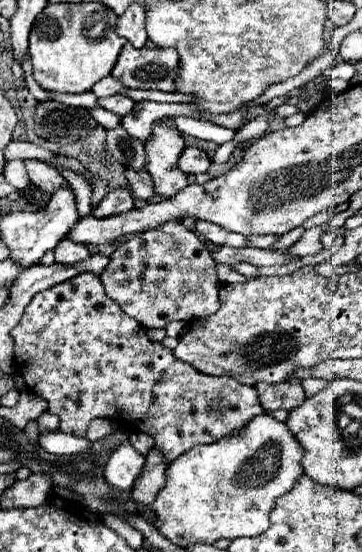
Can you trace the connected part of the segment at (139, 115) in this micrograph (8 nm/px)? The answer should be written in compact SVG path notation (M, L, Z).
M141 102L135 106L137 110L129 116L121 118L121 126L131 134L131 138L139 138L139 142L147 142L151 138L151 126L155 120L165 116L186 116L199 119L201 114L197 108L185 103Z

